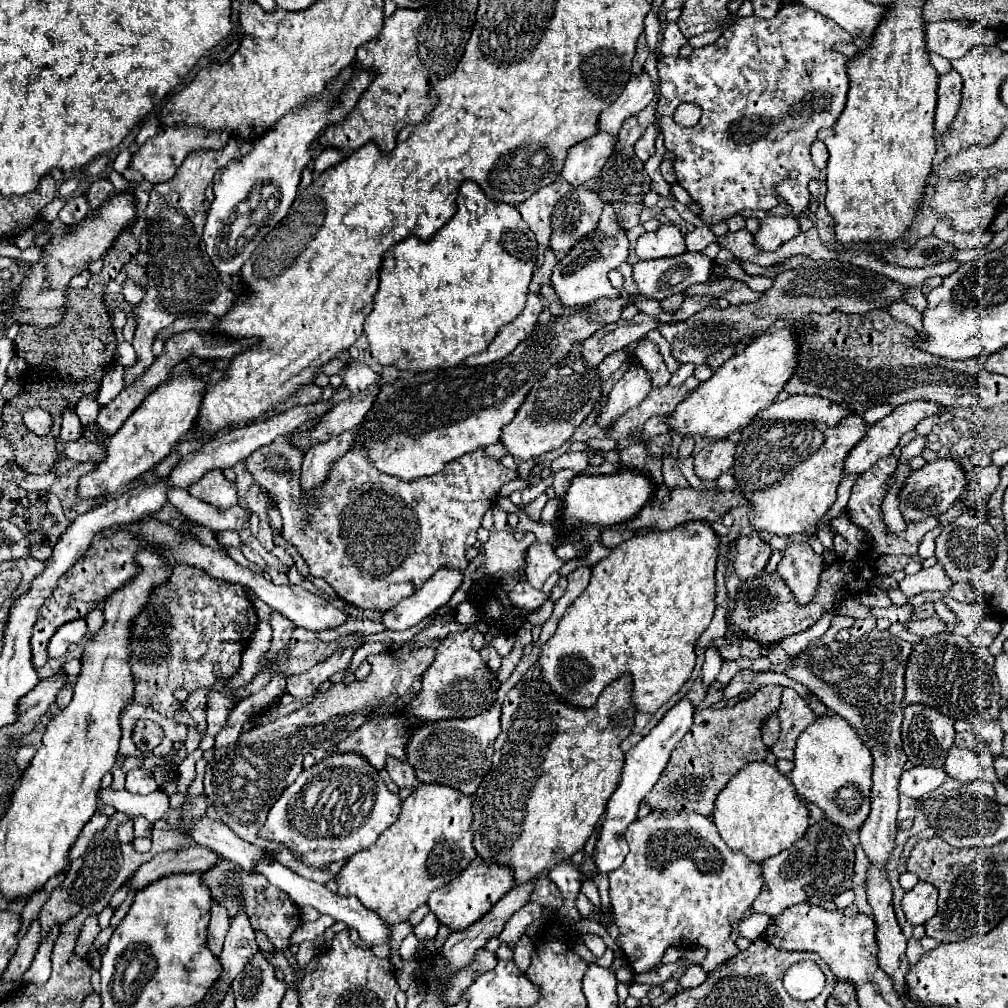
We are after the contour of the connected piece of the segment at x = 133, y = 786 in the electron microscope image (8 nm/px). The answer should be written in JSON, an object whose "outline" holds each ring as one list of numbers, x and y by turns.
{"outline":[[136,768,132,772,128,772,126,776,126,790,130,794,150,794,154,790,158,790,158,782,154,780,152,772,146,768]]}

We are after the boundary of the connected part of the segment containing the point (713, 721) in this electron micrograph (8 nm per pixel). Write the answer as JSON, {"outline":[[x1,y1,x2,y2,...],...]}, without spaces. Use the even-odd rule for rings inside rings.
{"outline":[[762,686,758,692,754,692,750,698,740,700,734,708,706,708,706,710,696,710,694,712,694,726,692,730,676,744,670,762,666,764,664,772,660,774,660,780,656,786,646,794,644,804,650,806,650,810,674,810,674,812,698,812,704,816,710,816,714,810,716,796,726,788,730,778,738,774,746,764,750,762,762,762,766,758,768,748,762,742,762,724,766,718,770,718,778,706,780,706,780,696,782,696,784,686]]}

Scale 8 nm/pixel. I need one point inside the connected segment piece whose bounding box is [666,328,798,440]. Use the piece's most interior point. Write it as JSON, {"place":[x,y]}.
{"place":[746,384]}

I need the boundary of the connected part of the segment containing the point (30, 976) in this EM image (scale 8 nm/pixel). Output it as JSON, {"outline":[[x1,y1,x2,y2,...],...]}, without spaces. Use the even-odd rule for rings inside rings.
{"outline":[[56,928,56,932,52,932,52,936,48,936,40,944,40,948,38,948,38,952,36,952,30,968,24,974,24,984,42,986,44,980,50,978,50,972,52,972,52,968,50,968,50,954,52,954,52,948,54,948,54,940,56,938,58,938,58,928]]}

